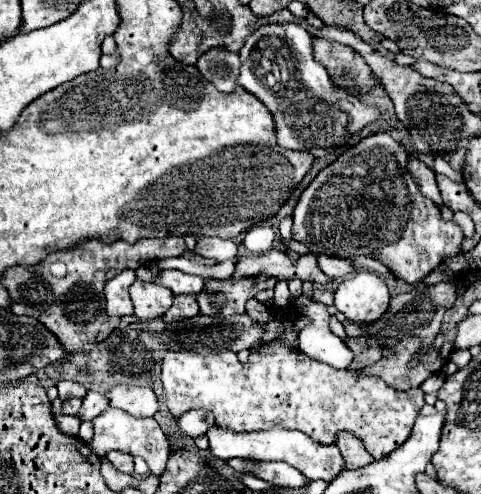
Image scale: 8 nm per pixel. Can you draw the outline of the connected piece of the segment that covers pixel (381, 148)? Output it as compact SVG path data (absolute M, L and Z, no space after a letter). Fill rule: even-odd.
M378 132L352 146L302 192L294 208L292 238L306 244L312 254L336 258L350 258L354 254L372 256L398 280L412 286L420 284L446 258L460 252L464 234L454 220L440 216L432 200L422 196L406 170L408 156L410 152L386 132Z

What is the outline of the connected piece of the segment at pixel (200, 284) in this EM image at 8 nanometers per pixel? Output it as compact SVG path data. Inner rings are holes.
M160 270L160 274L154 278L156 284L164 284L174 294L200 294L204 288L204 278L192 276L180 270Z

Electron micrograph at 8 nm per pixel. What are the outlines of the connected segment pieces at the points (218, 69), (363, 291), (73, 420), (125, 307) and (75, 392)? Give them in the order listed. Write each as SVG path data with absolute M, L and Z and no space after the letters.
M212 48L204 52L196 66L220 92L232 92L236 88L236 72L240 68L240 58L224 48Z
M360 270L352 278L340 282L338 290L334 292L336 310L356 324L378 320L386 312L388 300L390 294L384 280L366 270Z
M60 414L56 416L56 422L60 424L60 430L62 432L68 432L68 434L78 434L78 428L82 424L82 420L78 420L76 416L68 416L68 414Z
M124 270L118 276L114 276L112 280L108 280L108 284L104 286L104 294L106 294L106 312L108 316L126 316L132 314L132 300L128 296L128 288L134 282L134 272L132 270Z
M58 380L56 388L58 388L58 394L60 394L60 400L68 400L68 398L86 394L86 388L82 384L74 382L74 380Z

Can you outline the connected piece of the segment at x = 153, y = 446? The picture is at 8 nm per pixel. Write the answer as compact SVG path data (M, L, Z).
M108 408L98 418L94 418L94 438L90 442L90 448L98 456L104 456L104 452L110 452L110 450L122 450L132 456L142 456L148 462L150 472L158 478L164 472L166 460L170 456L166 434L160 430L160 426L154 418L134 418L134 416L120 412L118 408Z

